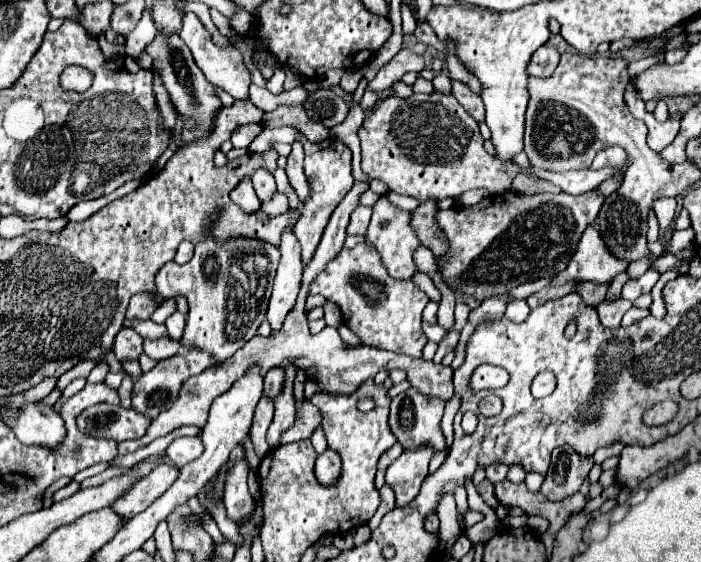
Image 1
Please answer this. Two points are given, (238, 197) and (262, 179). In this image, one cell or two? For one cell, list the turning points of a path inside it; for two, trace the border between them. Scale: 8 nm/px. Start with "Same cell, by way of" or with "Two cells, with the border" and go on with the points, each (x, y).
Two cells, with the border (251, 178), (257, 197), (259, 198), (259, 201), (261, 201), (262, 204)

